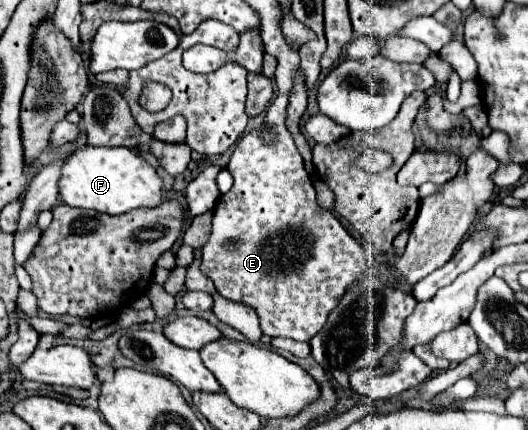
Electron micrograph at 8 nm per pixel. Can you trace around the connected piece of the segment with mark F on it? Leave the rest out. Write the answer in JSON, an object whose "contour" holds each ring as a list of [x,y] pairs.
{"contour":[[[79,147],[63,165],[59,181],[63,203],[79,209],[93,209],[107,215],[121,215],[133,209],[153,209],[163,201],[163,179],[141,155],[125,147]]]}

